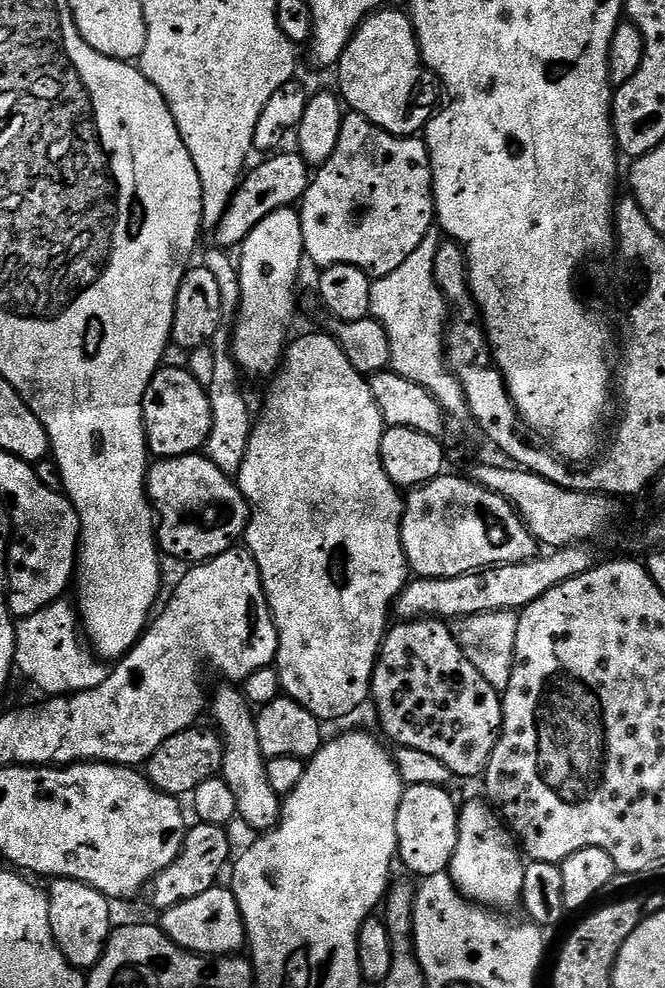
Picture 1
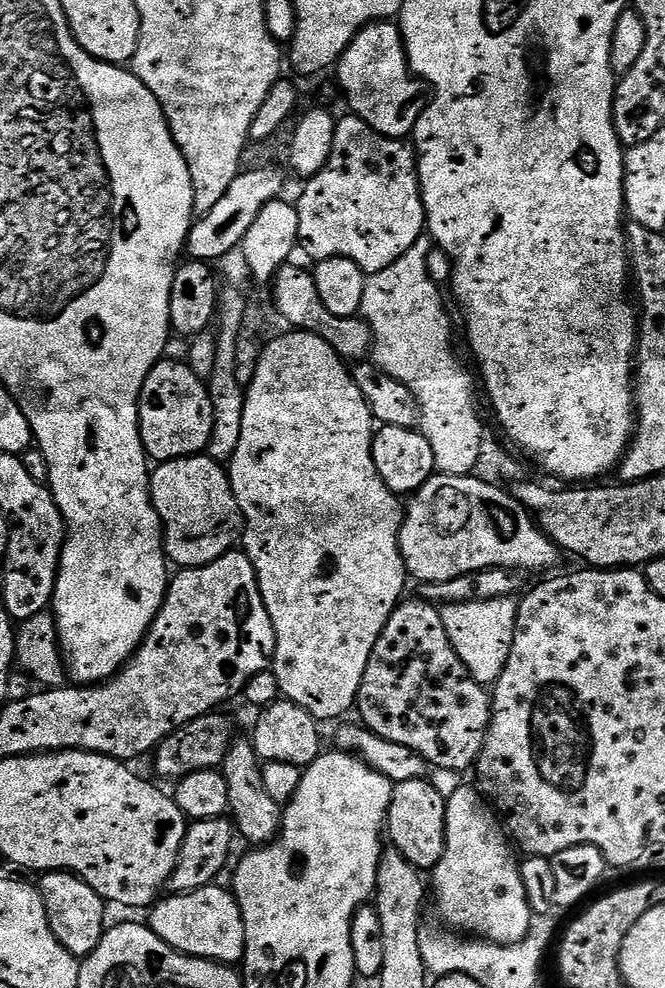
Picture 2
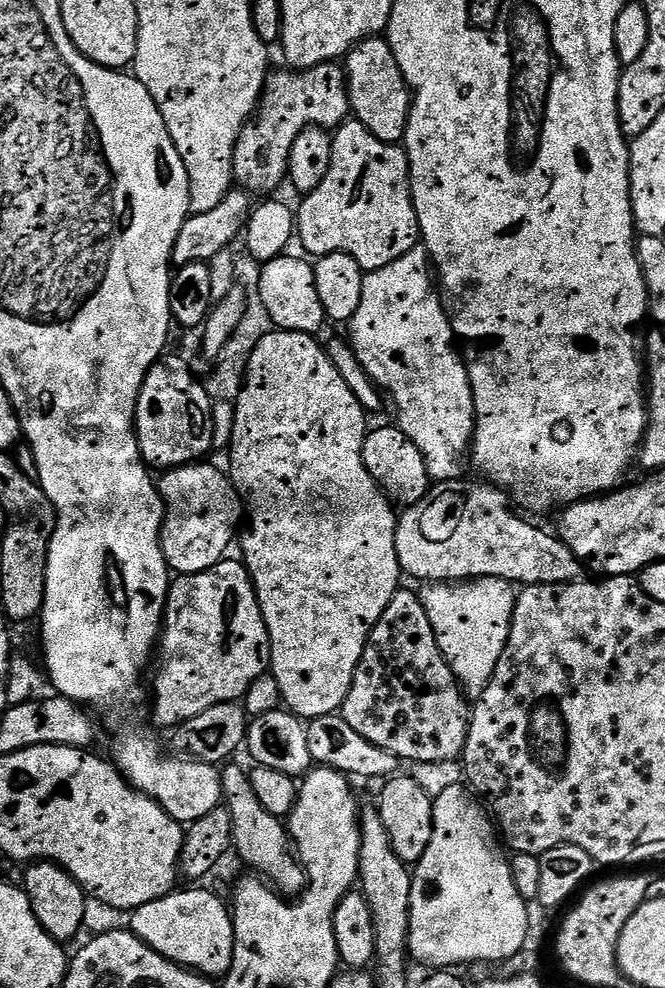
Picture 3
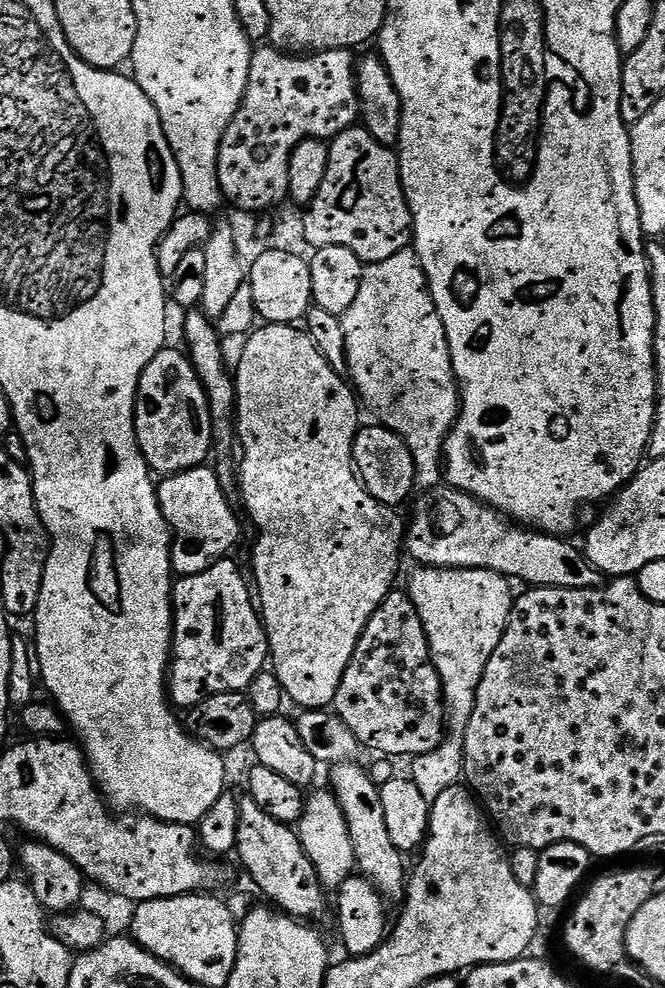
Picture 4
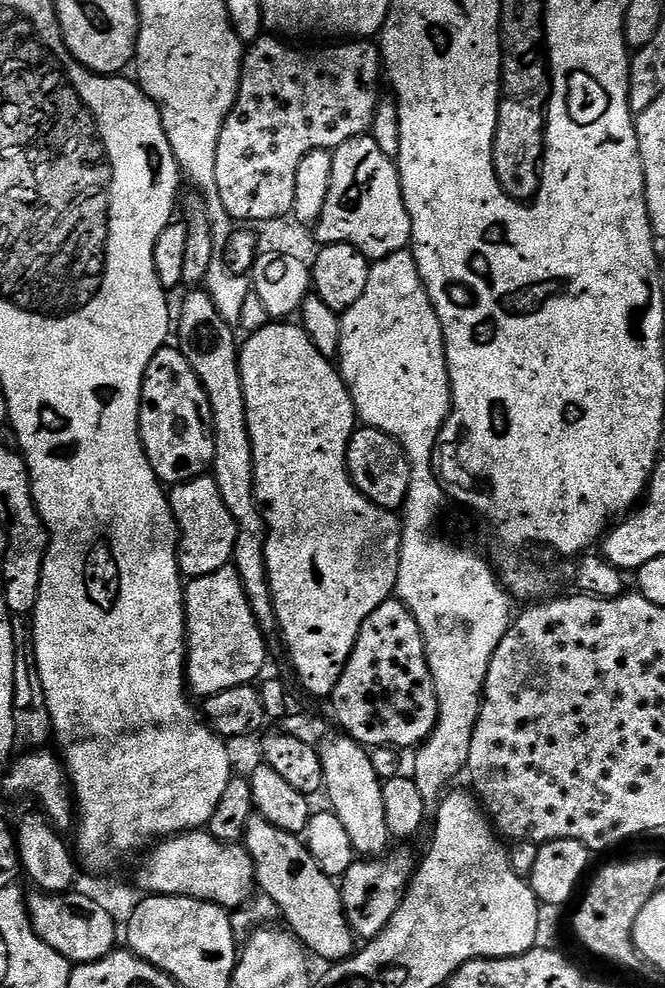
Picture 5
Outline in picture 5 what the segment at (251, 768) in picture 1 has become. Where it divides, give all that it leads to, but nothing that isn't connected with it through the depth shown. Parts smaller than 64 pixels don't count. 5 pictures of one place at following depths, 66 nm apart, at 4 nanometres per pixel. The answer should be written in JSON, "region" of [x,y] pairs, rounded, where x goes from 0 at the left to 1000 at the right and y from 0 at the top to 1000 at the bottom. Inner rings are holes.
{"region":[[[380,824],[364,853],[382,872],[386,900],[415,914],[426,934],[433,934],[432,942],[474,971],[477,968],[492,974],[510,974],[537,963],[538,948],[523,936],[510,894],[481,880],[462,853],[447,843],[418,840],[400,828]]]}

